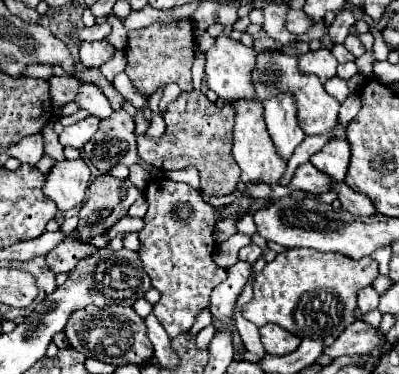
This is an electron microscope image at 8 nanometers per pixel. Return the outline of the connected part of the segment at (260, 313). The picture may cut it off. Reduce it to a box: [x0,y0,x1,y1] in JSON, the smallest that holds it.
[243,249,377,339]

